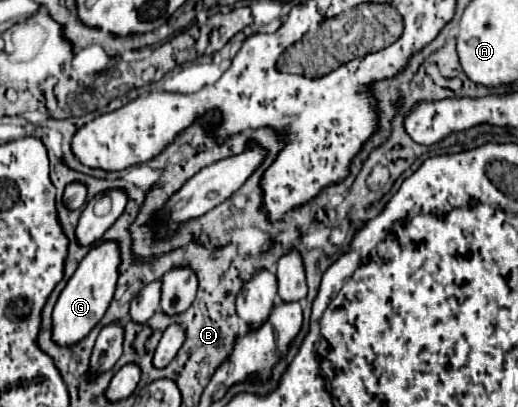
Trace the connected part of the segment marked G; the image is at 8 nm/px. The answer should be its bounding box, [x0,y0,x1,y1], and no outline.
[53,240,121,346]

